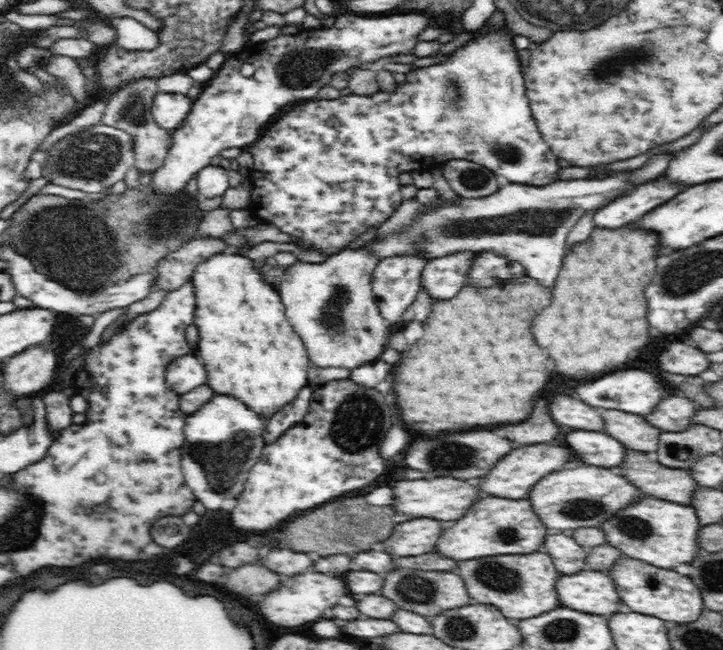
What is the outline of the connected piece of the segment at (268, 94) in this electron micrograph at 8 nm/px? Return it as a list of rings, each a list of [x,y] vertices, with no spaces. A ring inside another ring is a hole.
[[[358,13],[336,16],[336,22],[330,28],[315,28],[302,30],[300,34],[279,35],[274,40],[260,42],[260,44],[246,44],[234,54],[227,55],[224,66],[218,69],[208,84],[203,85],[202,94],[194,99],[193,109],[178,128],[172,130],[172,146],[164,164],[153,171],[154,178],[149,189],[158,191],[162,195],[174,194],[185,188],[190,178],[199,170],[210,164],[210,159],[220,154],[225,148],[246,148],[253,145],[262,132],[269,128],[288,108],[305,105],[308,100],[316,100],[316,96],[324,86],[330,84],[332,76],[338,72],[346,72],[350,68],[364,68],[374,64],[382,58],[390,58],[396,54],[412,55],[414,48],[420,42],[420,32],[432,26],[432,18],[426,14],[394,14],[394,16],[362,16]],[[250,63],[254,66],[252,76],[242,74],[242,66]]]

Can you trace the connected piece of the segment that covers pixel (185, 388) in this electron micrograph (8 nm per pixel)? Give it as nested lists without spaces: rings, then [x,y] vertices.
[[[186,354],[170,362],[170,366],[166,366],[166,376],[164,376],[166,385],[178,394],[186,394],[202,384],[207,384],[208,377],[204,363],[200,360],[196,355]]]

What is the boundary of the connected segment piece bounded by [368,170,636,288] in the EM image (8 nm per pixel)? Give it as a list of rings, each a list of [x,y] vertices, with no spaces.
[[[616,171],[608,178],[553,181],[552,185],[530,186],[508,183],[494,194],[482,198],[446,199],[434,187],[416,191],[420,210],[414,219],[396,234],[368,244],[377,258],[422,257],[429,261],[456,253],[490,250],[521,262],[544,288],[556,284],[564,260],[564,242],[570,228],[588,212],[610,204],[616,196],[630,194],[636,186],[628,182],[628,171]]]

